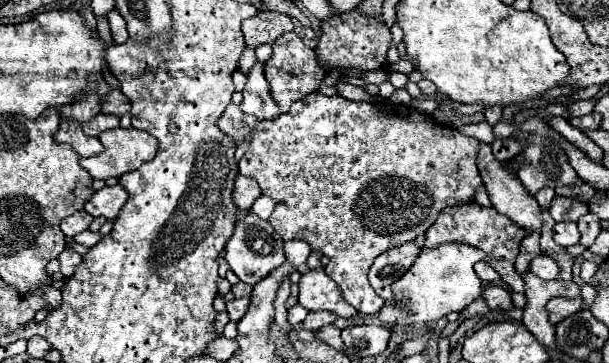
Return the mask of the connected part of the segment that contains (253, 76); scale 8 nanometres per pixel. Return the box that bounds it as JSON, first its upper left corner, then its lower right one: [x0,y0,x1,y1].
[240,63,280,119]

